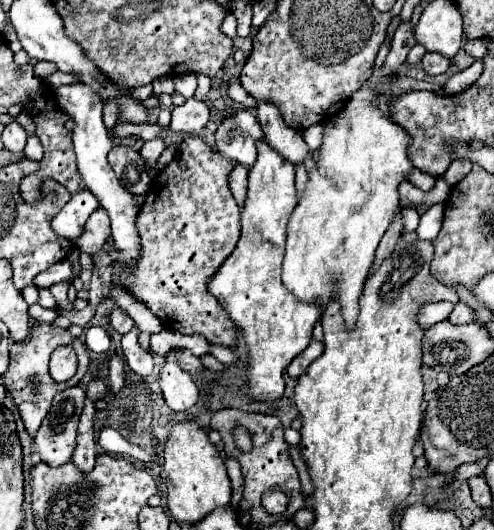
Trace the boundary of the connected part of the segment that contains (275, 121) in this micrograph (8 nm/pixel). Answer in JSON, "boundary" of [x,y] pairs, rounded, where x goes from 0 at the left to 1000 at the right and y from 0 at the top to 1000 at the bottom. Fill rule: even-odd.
{"boundary":[[[522,191],[518,202],[518,225],[530,236],[534,247],[534,262],[583,304],[591,304],[595,311],[611,308],[619,289],[623,289],[623,274],[611,262],[611,251],[599,243],[587,243],[571,221],[567,221],[567,206],[559,206],[559,198],[551,198],[547,191]]]}

